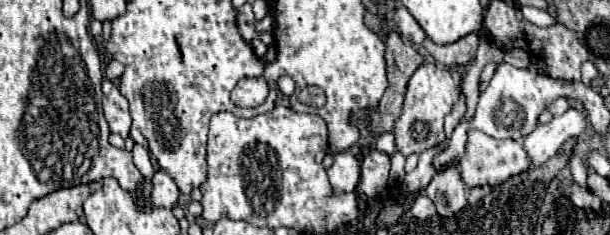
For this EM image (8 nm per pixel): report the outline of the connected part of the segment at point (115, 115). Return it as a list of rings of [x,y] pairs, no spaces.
[[[103,79],[101,85],[103,85],[103,111],[109,121],[109,127],[113,133],[119,133],[123,139],[127,139],[131,127],[129,105],[113,81]]]

